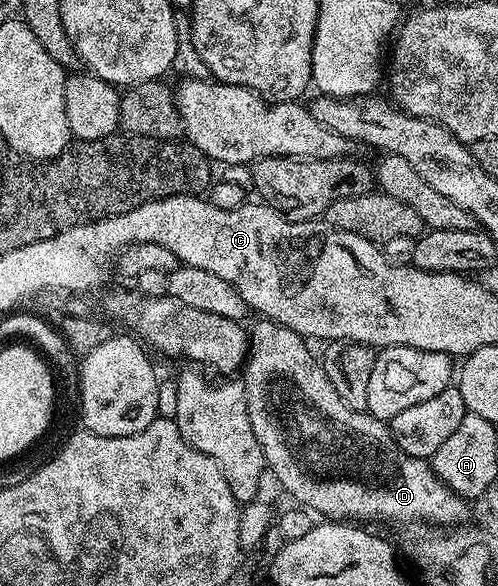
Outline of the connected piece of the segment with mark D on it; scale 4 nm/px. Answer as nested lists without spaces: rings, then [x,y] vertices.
[[[259,320],[255,327],[249,330],[249,361],[241,374],[241,381],[247,393],[247,411],[249,412],[249,424],[253,424],[253,436],[257,436],[257,444],[261,444],[261,452],[267,461],[266,469],[275,473],[275,478],[296,498],[300,507],[314,512],[327,520],[350,520],[355,524],[371,524],[380,518],[383,522],[411,522],[407,524],[426,524],[436,528],[454,528],[462,526],[468,521],[467,506],[468,499],[454,494],[448,486],[440,482],[435,471],[431,469],[431,463],[426,458],[414,458],[399,450],[395,437],[391,434],[390,425],[384,419],[375,418],[372,414],[361,410],[351,410],[341,396],[337,396],[337,388],[329,384],[327,373],[322,361],[311,355],[308,339],[303,338],[297,332],[285,328],[281,324],[270,320]]]

